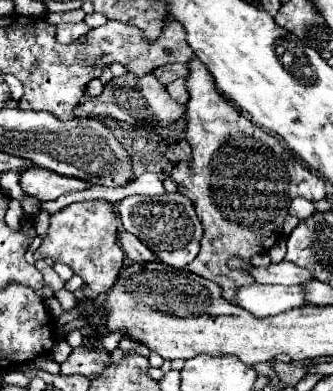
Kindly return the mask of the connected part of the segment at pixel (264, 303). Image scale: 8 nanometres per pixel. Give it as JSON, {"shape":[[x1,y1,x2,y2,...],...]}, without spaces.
{"shape":[[248,284,236,290,236,304,248,310,256,318,268,318,288,308,300,308,306,304,300,286,260,286]]}

